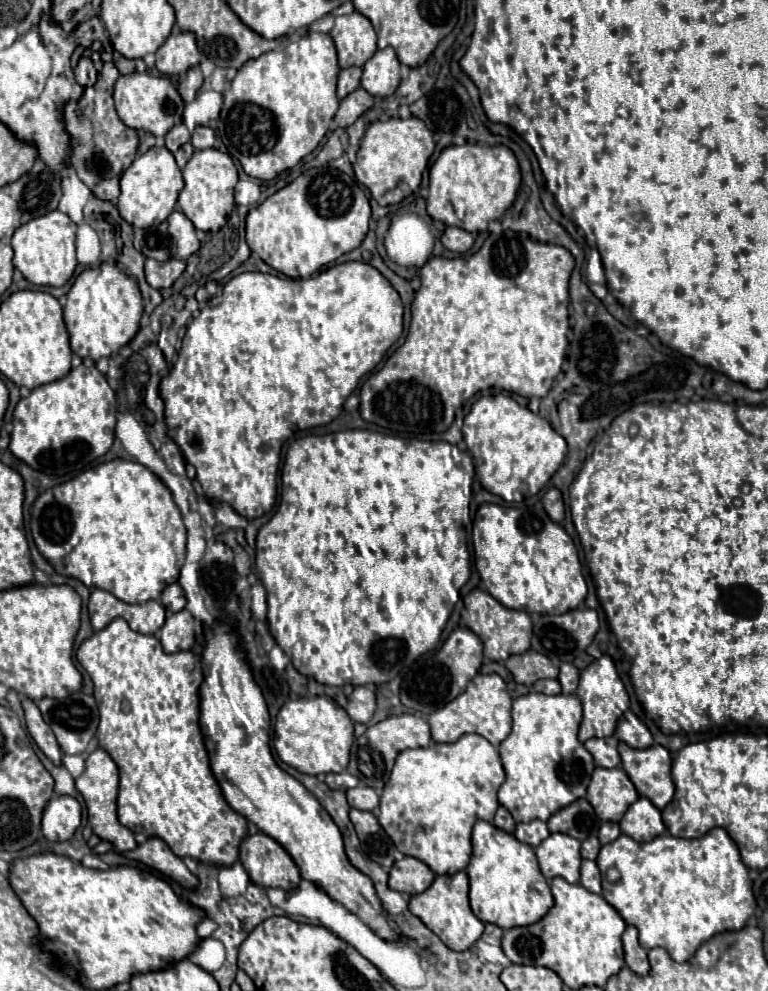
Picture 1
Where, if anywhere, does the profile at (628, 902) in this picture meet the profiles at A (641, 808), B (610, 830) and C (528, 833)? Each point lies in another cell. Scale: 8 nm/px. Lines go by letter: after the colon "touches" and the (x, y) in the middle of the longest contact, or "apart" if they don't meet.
A: touches (642, 841)
B: touches (612, 841)
C: apart

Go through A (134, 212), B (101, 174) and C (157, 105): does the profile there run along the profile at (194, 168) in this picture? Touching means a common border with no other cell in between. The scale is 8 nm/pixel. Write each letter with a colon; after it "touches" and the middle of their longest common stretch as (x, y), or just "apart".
A: touches (182, 189)
B: apart
C: apart

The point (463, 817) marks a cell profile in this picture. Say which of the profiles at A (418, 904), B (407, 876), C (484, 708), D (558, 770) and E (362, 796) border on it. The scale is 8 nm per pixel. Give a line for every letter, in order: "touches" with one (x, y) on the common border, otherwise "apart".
A: touches (451, 874)
B: touches (421, 861)
C: touches (468, 733)
D: touches (504, 777)
E: touches (378, 804)

